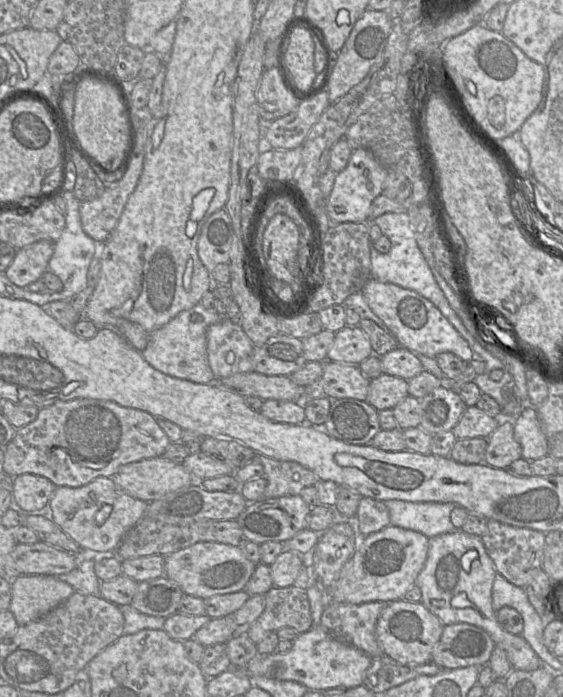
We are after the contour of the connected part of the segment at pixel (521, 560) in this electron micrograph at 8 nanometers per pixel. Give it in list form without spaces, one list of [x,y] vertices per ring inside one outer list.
[[[488,520],[487,531],[481,539],[497,573],[512,584],[525,587],[539,570],[543,570],[542,556],[546,546],[545,534],[529,528],[515,527],[496,520]]]

